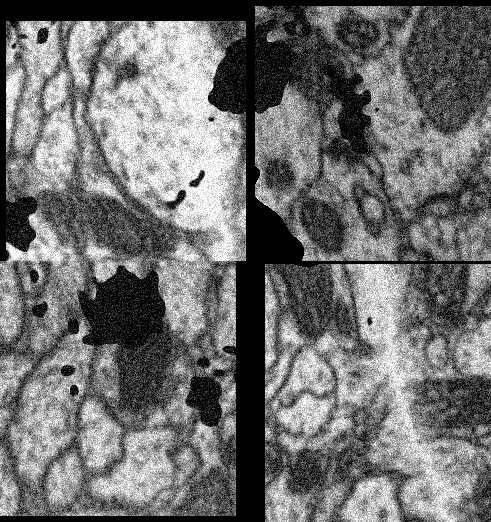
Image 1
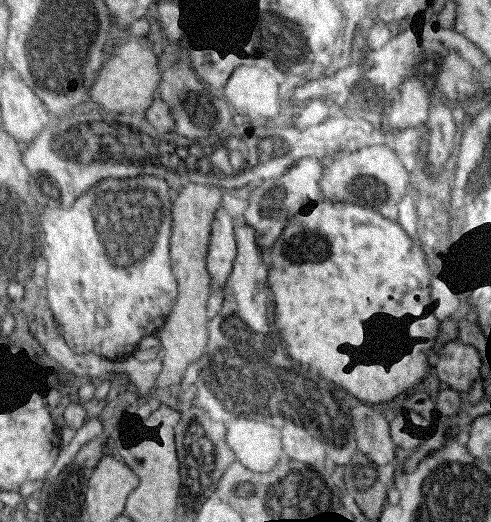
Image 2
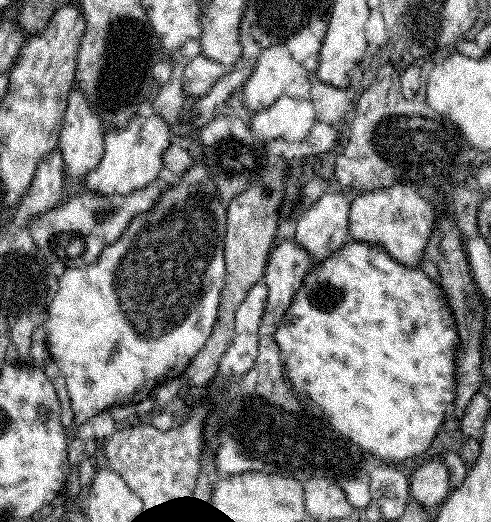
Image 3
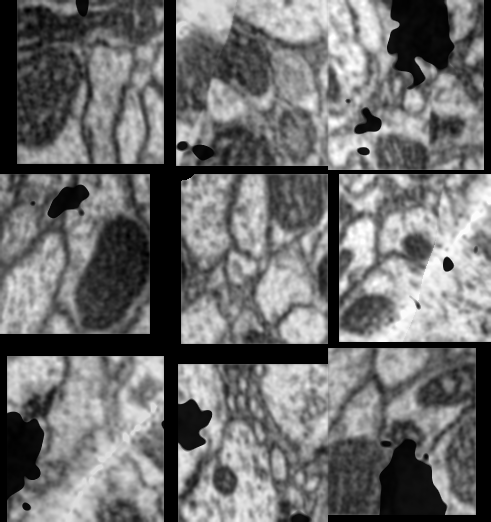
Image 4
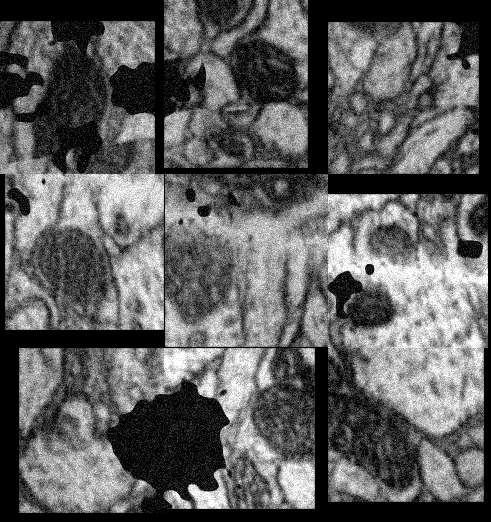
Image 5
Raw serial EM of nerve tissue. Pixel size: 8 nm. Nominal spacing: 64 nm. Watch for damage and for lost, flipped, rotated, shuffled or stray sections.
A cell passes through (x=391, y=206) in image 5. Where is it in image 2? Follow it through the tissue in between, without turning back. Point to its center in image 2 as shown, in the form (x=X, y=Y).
(x=373, y=178)

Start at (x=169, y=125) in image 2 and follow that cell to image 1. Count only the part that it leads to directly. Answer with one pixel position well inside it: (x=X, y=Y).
(x=186, y=459)

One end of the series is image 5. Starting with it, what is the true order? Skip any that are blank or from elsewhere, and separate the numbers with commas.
5, 2, 4, 3, 1

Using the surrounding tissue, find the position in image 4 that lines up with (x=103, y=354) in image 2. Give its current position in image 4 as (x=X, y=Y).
(x=318, y=436)

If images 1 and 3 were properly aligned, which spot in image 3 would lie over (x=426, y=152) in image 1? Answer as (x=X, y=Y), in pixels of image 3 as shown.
(x=114, y=365)

